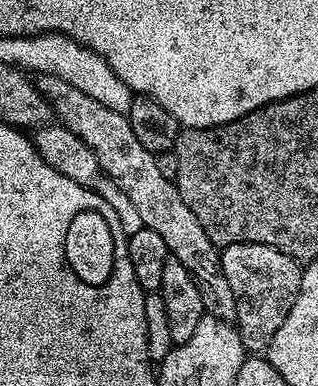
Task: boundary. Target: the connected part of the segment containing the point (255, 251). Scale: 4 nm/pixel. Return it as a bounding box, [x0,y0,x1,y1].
[220,244,302,353]

